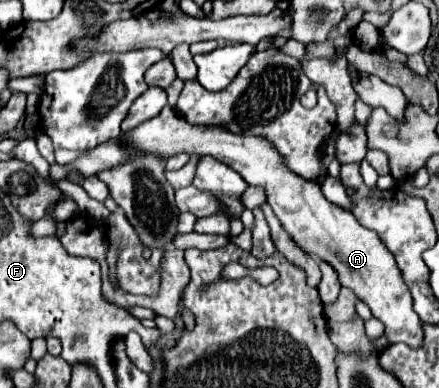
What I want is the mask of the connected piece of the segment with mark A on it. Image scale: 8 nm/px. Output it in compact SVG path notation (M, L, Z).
M165 106L155 118L139 124L137 128L121 134L119 138L111 138L99 144L97 148L79 156L75 162L67 166L51 164L49 182L57 184L59 180L67 180L71 172L77 172L81 180L85 180L107 168L125 164L131 154L153 154L153 156L159 156L161 160L167 160L181 152L189 156L193 154L213 156L219 162L229 164L235 172L239 172L249 186L261 186L265 190L267 204L273 208L275 216L279 218L283 230L291 236L291 240L305 254L317 256L317 260L327 262L329 266L335 268L335 272L339 274L341 286L353 290L357 300L365 302L371 308L373 316L385 324L387 340L391 344L403 342L411 348L421 348L423 322L413 310L411 292L391 252L385 248L379 236L373 230L361 226L349 210L331 204L323 196L321 186L305 178L301 180L301 176L291 172L285 164L285 158L277 152L277 148L267 138L233 134L221 126L189 124L175 108Z

